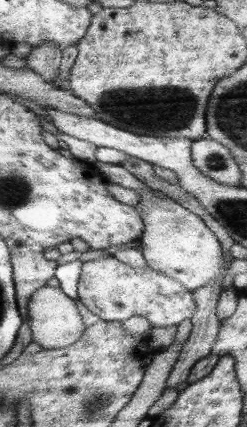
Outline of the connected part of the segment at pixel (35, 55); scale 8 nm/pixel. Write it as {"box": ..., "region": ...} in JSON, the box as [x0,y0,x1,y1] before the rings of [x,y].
{"box":[26,41,64,87],"region":[[[53,41],[51,43],[43,43],[33,49],[32,54],[27,57],[26,64],[45,76],[48,82],[55,87],[57,79],[60,77],[62,65],[64,64],[64,51],[59,49]]]}

